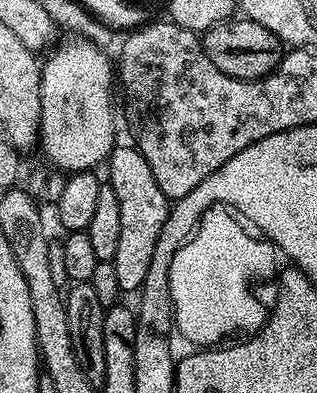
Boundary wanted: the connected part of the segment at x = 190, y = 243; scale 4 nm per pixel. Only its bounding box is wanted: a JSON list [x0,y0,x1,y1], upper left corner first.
[168,207,274,346]

